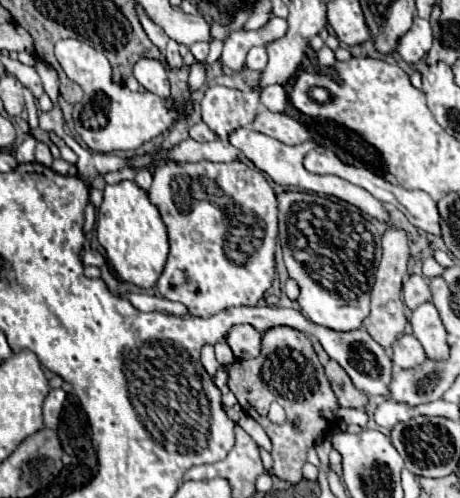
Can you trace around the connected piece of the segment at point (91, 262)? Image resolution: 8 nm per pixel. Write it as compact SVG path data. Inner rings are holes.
M82 250L80 260L84 266L102 266L106 262L98 250Z

